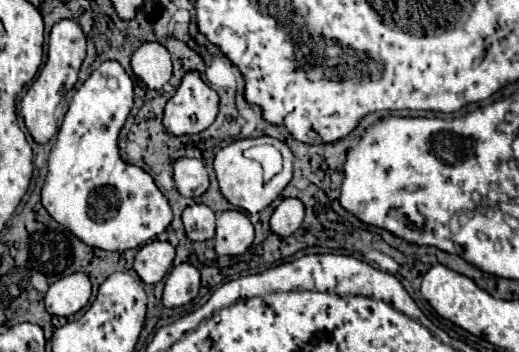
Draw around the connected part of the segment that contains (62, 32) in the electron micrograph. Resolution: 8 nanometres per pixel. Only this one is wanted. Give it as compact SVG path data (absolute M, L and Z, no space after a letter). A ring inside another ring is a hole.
M59 20L49 34L49 50L47 50L47 62L41 70L41 74L37 76L37 80L29 86L29 90L25 92L23 100L21 100L21 116L23 122L29 130L29 134L33 136L35 142L39 144L47 144L55 132L57 132L57 120L55 120L55 108L61 102L63 92L67 92L75 86L77 82L77 74L79 74L79 66L85 58L85 34L81 30L81 26L73 20Z

